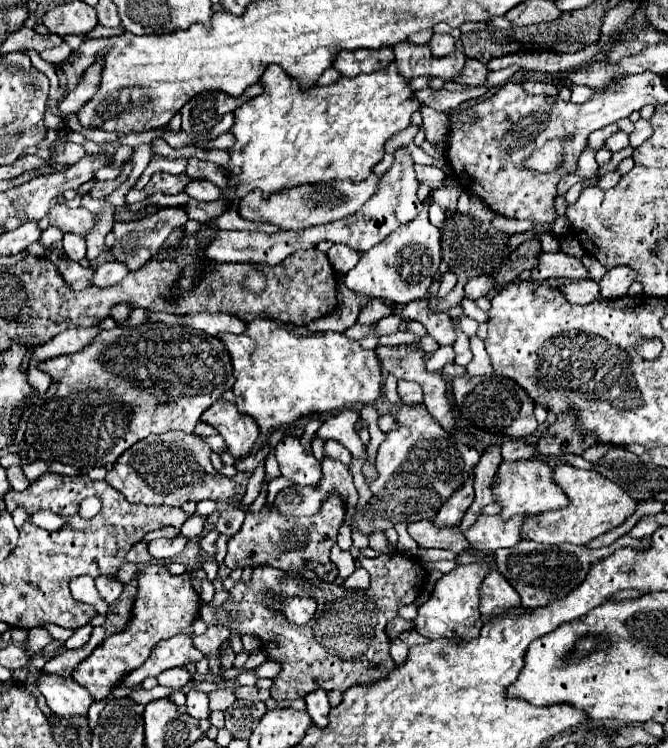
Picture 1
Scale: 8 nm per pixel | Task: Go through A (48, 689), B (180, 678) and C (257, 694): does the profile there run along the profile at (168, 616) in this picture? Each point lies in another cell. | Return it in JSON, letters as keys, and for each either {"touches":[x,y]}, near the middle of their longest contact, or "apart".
{"A":{"touches":[85,687]},"B":"apart","C":"apart"}

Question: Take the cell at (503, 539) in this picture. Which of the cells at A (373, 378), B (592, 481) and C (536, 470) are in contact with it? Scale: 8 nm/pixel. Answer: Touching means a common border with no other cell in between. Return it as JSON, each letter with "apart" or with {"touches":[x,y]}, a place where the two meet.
{"A":"apart","B":{"touches":[522,525]},"C":{"touches":[514,515]}}

